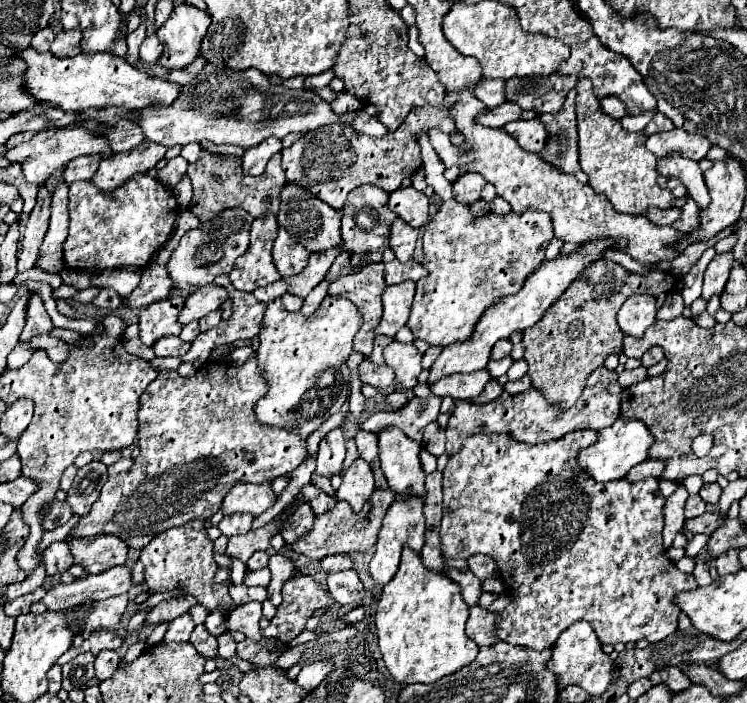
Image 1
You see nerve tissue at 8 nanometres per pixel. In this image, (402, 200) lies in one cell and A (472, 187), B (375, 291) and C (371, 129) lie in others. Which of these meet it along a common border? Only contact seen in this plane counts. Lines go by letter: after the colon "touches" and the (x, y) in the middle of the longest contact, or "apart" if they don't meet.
A: apart
B: apart
C: apart

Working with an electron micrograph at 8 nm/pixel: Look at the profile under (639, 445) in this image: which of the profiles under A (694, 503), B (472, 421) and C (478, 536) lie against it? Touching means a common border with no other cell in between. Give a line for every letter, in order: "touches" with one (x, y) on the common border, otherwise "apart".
A: apart
B: touches (609, 425)
C: touches (586, 472)

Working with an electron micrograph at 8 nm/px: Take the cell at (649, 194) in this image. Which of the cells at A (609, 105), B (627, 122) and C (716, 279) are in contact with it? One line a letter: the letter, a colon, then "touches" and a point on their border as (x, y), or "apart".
A: touches (604, 112)
B: touches (625, 129)
C: apart

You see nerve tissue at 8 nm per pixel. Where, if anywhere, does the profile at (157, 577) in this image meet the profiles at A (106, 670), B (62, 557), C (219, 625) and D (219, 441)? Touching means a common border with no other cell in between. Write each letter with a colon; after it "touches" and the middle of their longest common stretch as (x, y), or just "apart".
A: apart
B: apart
C: touches (218, 611)
D: touches (170, 528)

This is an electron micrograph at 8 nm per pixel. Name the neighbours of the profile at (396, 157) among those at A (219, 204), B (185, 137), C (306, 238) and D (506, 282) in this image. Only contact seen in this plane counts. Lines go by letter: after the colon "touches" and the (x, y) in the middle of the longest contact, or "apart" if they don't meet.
A: touches (281, 167)
B: touches (329, 124)
C: touches (314, 195)
D: touches (420, 147)

